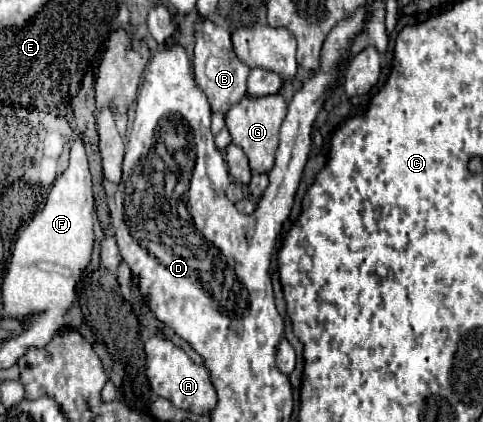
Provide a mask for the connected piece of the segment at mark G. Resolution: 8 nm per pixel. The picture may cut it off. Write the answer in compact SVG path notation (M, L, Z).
M279 93L265 97L245 95L237 105L225 113L225 123L231 133L231 143L241 147L249 159L253 173L267 173L275 163L275 151L279 147L279 127L287 115L287 103Z

